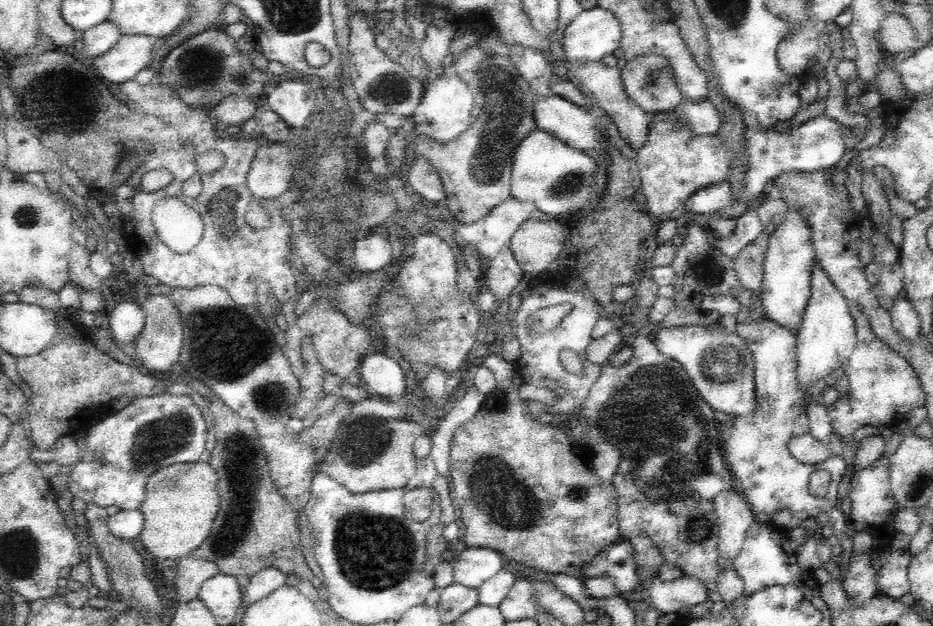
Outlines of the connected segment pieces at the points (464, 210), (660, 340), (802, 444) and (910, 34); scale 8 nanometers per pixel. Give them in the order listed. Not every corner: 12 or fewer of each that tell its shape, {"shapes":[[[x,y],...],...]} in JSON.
{"shapes":[[[477,44],[450,70],[482,113],[448,144],[409,140],[474,224],[511,197],[536,95]],[[720,321],[662,327],[658,350],[712,406],[756,408],[753,352]],[[809,432],[793,436],[789,451],[798,462],[821,466],[832,460],[828,442]],[[887,13],[878,42],[892,55],[912,51],[916,32],[899,13]]]}

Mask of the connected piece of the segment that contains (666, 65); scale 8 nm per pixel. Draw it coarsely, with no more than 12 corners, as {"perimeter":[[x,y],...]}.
{"perimeter":[[658,54],[628,60],[628,98],[649,114],[683,99],[670,61]]}

